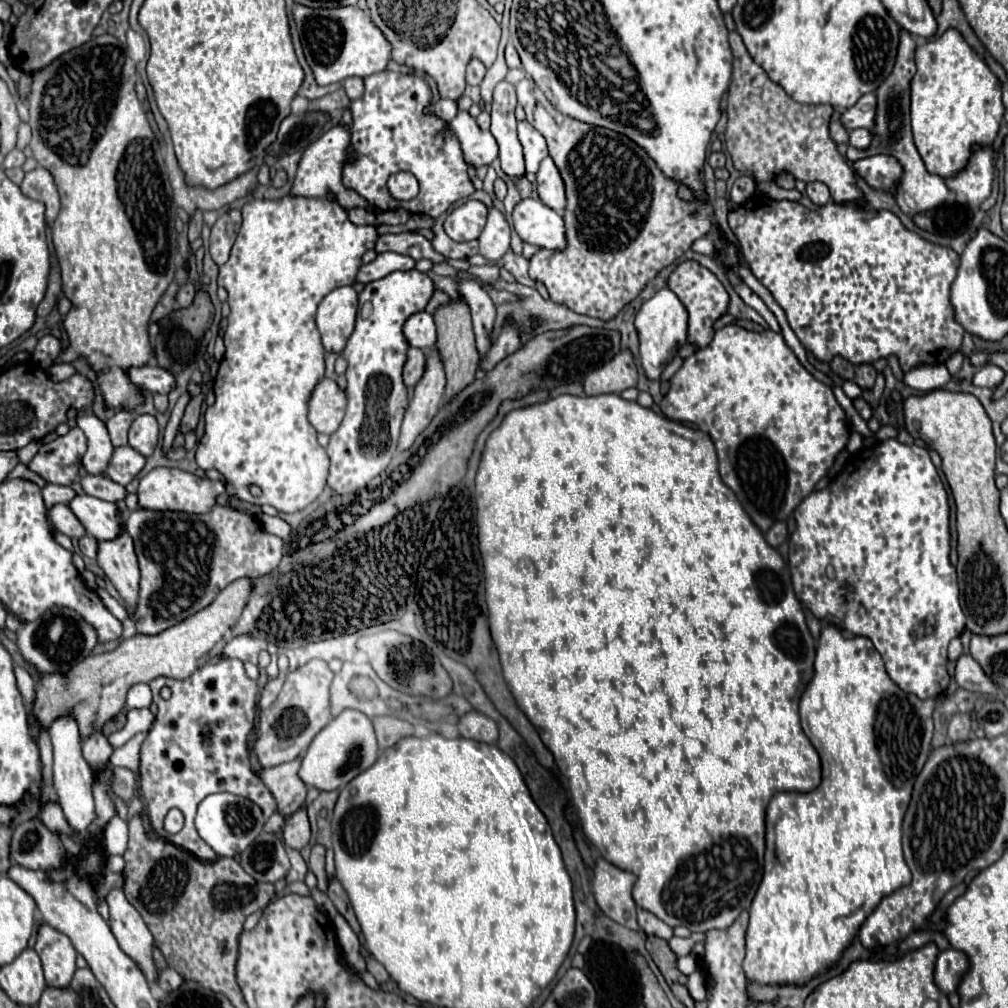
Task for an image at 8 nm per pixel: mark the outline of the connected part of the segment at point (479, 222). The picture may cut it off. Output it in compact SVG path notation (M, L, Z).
M466 202L466 206L454 208L454 220L448 216L444 222L446 234L456 242L476 240L486 224L488 208L482 202Z

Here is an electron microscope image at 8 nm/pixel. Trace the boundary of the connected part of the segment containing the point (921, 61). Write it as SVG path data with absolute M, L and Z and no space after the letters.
M948 30L944 36L930 40L916 50L918 72L912 78L912 132L914 144L930 174L940 178L952 178L968 166L974 146L990 146L998 136L1000 122L1004 116L1002 86L990 72L986 62L964 42L958 30Z

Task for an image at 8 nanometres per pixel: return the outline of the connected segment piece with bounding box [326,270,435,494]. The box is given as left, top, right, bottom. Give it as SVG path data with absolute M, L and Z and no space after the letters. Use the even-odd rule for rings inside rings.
M406 270L392 272L384 280L374 280L360 292L356 328L348 338L346 348L342 350L342 356L348 362L346 416L326 446L330 456L328 486L336 494L350 494L364 488L390 464L396 452L400 424L408 408L408 388L404 384L402 370L408 360L406 352L410 344L404 338L402 328L412 314L426 310L434 290L435 286L428 274ZM364 304L372 306L372 314L368 318L362 318Z

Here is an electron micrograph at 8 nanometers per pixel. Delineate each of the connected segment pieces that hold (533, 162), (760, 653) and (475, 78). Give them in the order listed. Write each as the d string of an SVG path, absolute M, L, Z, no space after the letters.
M518 122L518 138L524 146L524 160L526 160L526 172L536 174L540 162L548 154L544 136L528 122Z
M600 394L600 396L558 396L542 404L534 404L528 408L520 408L510 412L502 426L494 430L486 442L486 450L480 460L480 468L476 474L476 508L478 508L478 542L480 542L480 552L484 560L484 580L486 580L486 604L488 604L488 622L490 622L490 634L496 644L502 672L506 678L506 684L516 700L516 704L522 708L522 712L528 716L528 720L534 724L538 730L542 742L548 746L548 750L554 754L554 760L558 764L558 770L568 778L570 784L570 796L572 804L580 816L582 830L586 838L596 846L596 850L602 854L604 860L610 864L616 864L622 870L628 870L636 874L636 884L632 898L638 908L644 908L652 912L656 918L666 922L670 928L676 926L686 926L690 932L702 932L706 934L708 930L726 930L734 924L734 920L740 916L742 910L748 910L754 894L762 882L764 874L764 816L766 816L766 806L770 798L778 792L812 792L820 786L822 782L822 762L806 734L802 732L800 726L800 714L798 714L798 704L800 698L810 684L814 676L814 658L816 658L816 642L806 626L804 610L798 600L798 614L796 614L796 594L792 590L790 582L790 572L788 566L784 564L782 556L778 554L776 548L772 548L762 532L752 524L750 516L744 512L742 504L736 500L736 494L720 480L718 474L718 458L716 458L716 448L710 442L710 438L704 432L686 428L684 424L678 424L674 420L668 420L664 416L658 416L650 408L640 406L638 402L628 402L620 398L618 394Z
M472 58L472 60L470 60L470 64L468 64L468 72L466 72L466 82L468 82L468 84L472 84L472 86L478 86L478 84L482 82L482 78L484 78L484 72L486 72L484 64L482 64L480 60Z

